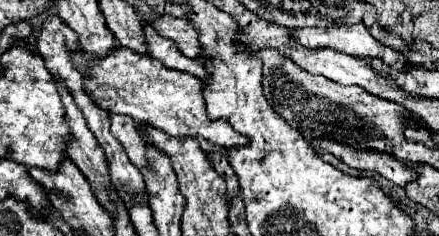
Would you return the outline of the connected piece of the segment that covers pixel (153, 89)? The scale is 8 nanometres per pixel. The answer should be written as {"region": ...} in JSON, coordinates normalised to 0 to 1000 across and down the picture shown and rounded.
{"region":[[[289,199],[253,208],[239,242],[216,242],[194,216],[157,216],[157,242],[180,309],[189,309],[198,403],[248,479],[285,479],[317,521],[339,521],[371,547],[390,581],[453,581],[494,623],[526,631],[563,614],[563,581],[535,564],[513,504],[481,513],[462,436],[462,343],[435,309],[371,284],[344,233],[317,233]]]}

